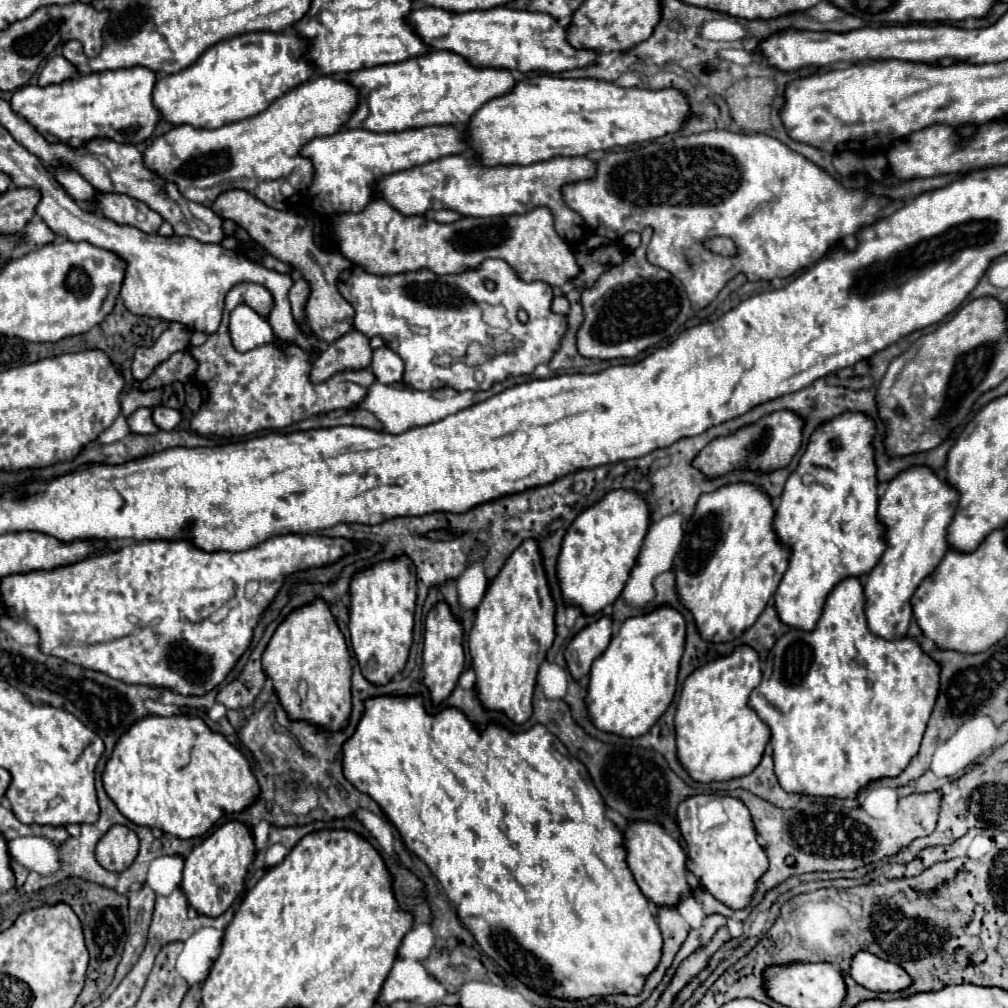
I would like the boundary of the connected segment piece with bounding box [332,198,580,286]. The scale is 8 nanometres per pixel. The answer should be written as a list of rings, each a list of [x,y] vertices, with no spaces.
[[[378,198],[372,200],[370,206],[358,214],[336,216],[332,230],[340,254],[372,274],[398,274],[420,268],[428,268],[436,274],[456,274],[466,268],[476,268],[486,258],[500,258],[510,266],[514,266],[520,278],[524,278],[526,282],[540,280],[546,282],[548,286],[564,286],[566,282],[570,282],[580,274],[580,266],[576,262],[574,250],[572,246],[568,246],[568,242],[564,242],[556,234],[552,214],[548,208],[536,208],[526,214],[510,214],[504,218],[460,218],[458,222],[452,224],[438,224],[426,220],[424,216],[404,216],[398,210],[394,210],[390,204],[386,204],[382,198]]]

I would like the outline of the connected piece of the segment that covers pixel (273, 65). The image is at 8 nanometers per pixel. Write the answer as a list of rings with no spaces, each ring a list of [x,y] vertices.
[[[252,32],[252,34],[236,36],[232,40],[218,42],[216,46],[208,48],[186,70],[160,76],[152,92],[152,102],[160,112],[160,116],[174,126],[190,124],[194,128],[220,128],[228,122],[256,116],[264,112],[276,98],[304,84],[310,78],[314,68],[304,60],[304,50],[306,50],[306,42],[294,32]]]

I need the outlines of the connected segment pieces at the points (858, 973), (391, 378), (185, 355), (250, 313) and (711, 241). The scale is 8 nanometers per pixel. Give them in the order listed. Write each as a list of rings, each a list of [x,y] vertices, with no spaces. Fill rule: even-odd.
[[[858,952],[850,966],[850,976],[874,992],[900,992],[912,984],[902,966],[876,958],[870,952]]]
[[[382,346],[382,348],[374,350],[372,362],[370,362],[370,370],[374,372],[374,376],[376,376],[378,382],[382,382],[382,384],[394,384],[394,382],[402,380],[404,362],[402,362],[402,358],[394,350]]]
[[[188,350],[176,352],[168,360],[164,360],[160,366],[156,366],[156,370],[146,380],[140,382],[140,390],[144,390],[144,392],[156,390],[156,388],[172,384],[176,380],[188,382],[192,378],[194,370],[196,370],[196,360],[190,356],[190,352]]]
[[[240,304],[230,314],[230,336],[236,350],[246,352],[262,344],[282,344],[282,340],[276,338],[274,330],[266,322],[264,316],[260,316],[256,310],[252,310],[248,304]]]
[[[722,236],[708,238],[708,240],[704,242],[704,248],[712,250],[712,252],[716,252],[716,254],[720,254],[720,256],[732,256],[732,254],[736,254],[734,242]]]

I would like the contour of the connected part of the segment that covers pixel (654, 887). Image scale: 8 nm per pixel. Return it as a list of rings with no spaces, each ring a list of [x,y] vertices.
[[[632,822],[628,830],[624,830],[624,844],[628,850],[628,866],[648,900],[656,906],[674,908],[680,902],[680,894],[688,894],[692,886],[688,884],[688,856],[684,848],[666,834],[666,830],[652,822]]]

